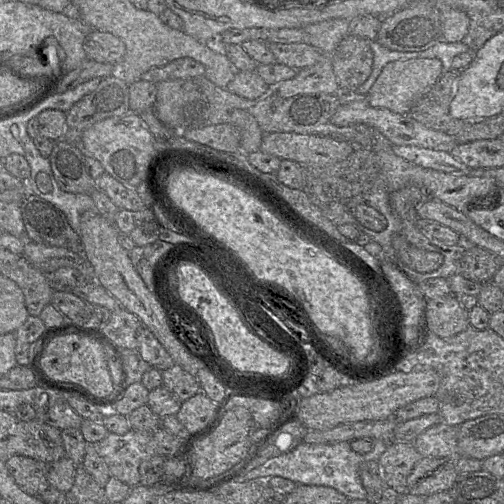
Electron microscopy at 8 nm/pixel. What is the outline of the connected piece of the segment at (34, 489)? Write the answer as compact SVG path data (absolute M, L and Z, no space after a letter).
M15 455L9 458L5 465L15 483L28 495L41 497L48 489L45 463L26 456Z

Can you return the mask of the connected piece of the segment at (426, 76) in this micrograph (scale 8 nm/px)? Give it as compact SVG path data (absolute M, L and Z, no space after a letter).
M437 58L397 60L386 64L366 95L372 107L386 108L394 113L407 115L416 101L425 94L443 73Z

